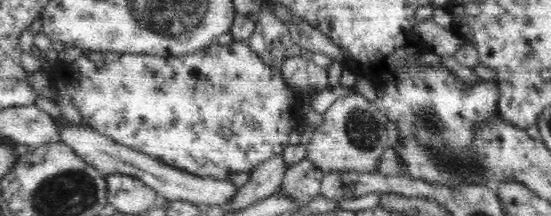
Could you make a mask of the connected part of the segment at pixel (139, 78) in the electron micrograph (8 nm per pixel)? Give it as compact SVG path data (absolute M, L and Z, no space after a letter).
M221 40L181 56L89 53L70 63L67 71L71 78L57 94L71 98L71 106L81 113L84 126L199 176L227 180L234 172L249 173L269 157L283 153L289 144L289 133L305 119L301 111L302 97L289 87L281 69L265 63L248 42Z

